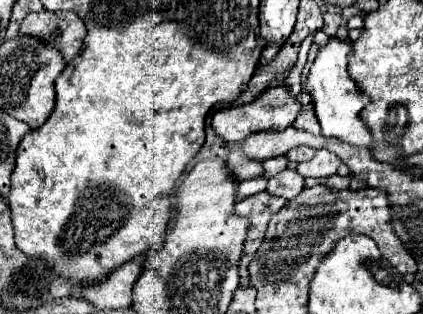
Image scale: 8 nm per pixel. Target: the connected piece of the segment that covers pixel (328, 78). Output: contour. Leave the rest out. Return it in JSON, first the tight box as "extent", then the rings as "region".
{"extent":[308,39,372,149],"region":[[[330,39],[326,47],[322,47],[310,67],[308,75],[308,91],[314,97],[314,107],[316,107],[316,117],[322,125],[322,135],[324,137],[336,137],[344,143],[350,143],[360,149],[370,149],[372,147],[372,135],[370,129],[366,127],[364,119],[360,119],[360,111],[366,107],[370,101],[368,95],[356,87],[354,79],[348,75],[348,55],[352,51],[352,43],[344,43],[340,39]]]}

